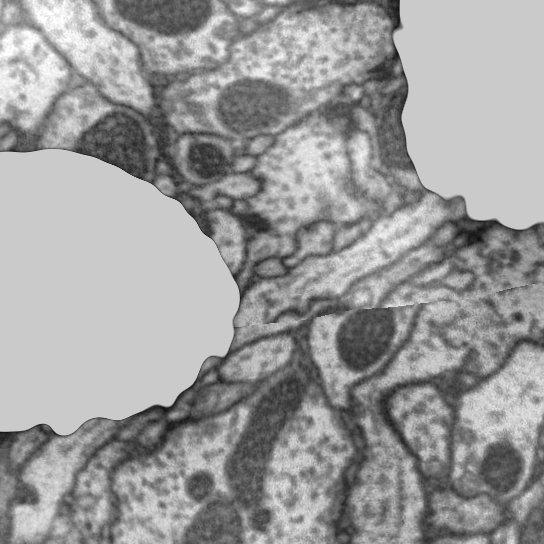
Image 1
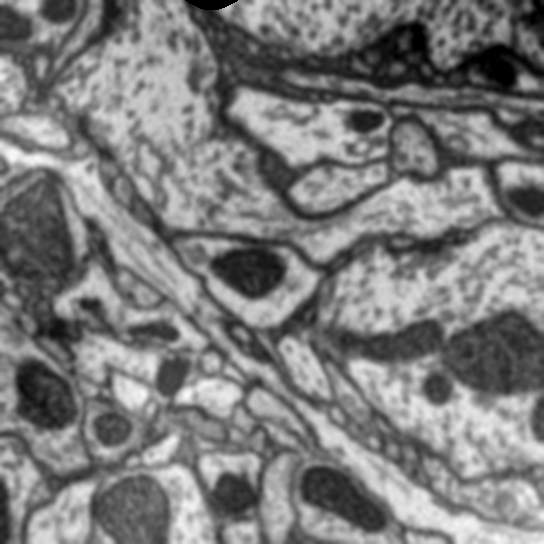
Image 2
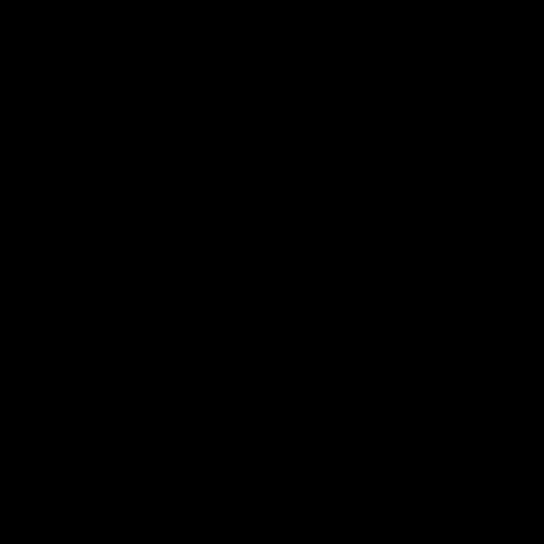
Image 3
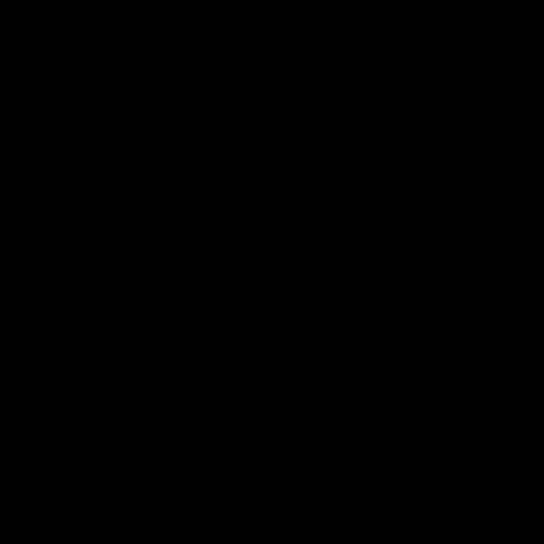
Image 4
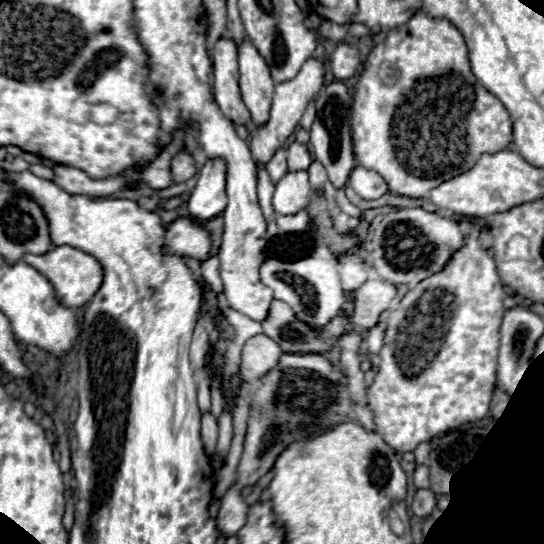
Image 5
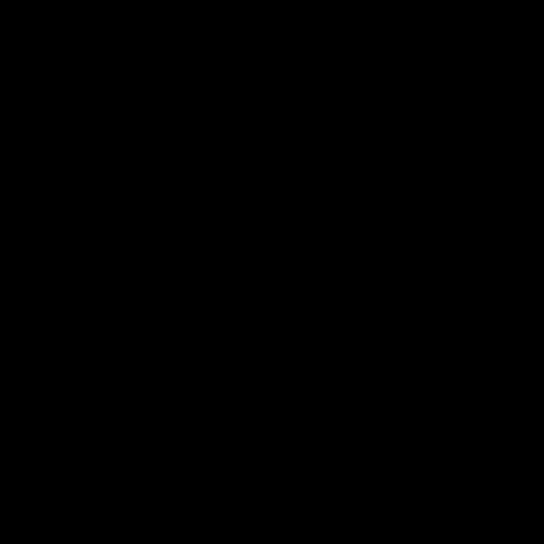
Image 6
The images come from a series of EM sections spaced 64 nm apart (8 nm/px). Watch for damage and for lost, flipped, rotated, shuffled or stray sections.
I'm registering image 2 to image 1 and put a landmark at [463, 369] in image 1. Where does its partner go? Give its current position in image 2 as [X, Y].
[253, 172]

